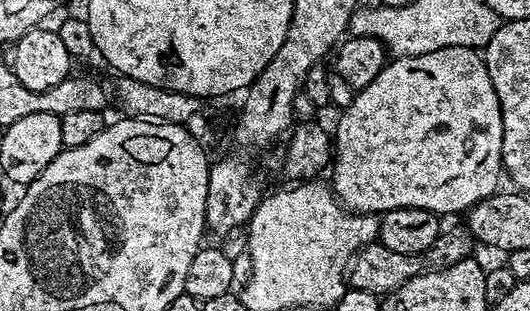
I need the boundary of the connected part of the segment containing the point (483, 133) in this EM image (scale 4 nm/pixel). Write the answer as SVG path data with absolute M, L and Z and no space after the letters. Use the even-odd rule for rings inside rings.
M467 46L445 47L443 50L431 51L430 54L415 55L414 57L398 56L390 60L367 83L367 87L356 90L353 101L346 109L340 110L335 129L335 152L331 157L331 188L334 197L341 202L346 210L355 213L380 215L388 209L426 209L438 215L445 213L464 214L473 205L478 205L483 199L492 197L498 192L497 180L503 177L501 164L501 148L503 147L503 119L501 104L495 95L495 87L491 83L491 75L485 66L484 56L478 50Z

